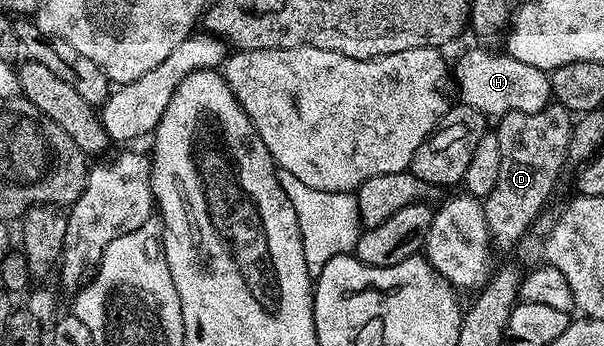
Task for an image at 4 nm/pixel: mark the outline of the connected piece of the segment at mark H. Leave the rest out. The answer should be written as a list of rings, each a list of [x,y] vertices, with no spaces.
[[[468,51],[454,63],[454,79],[455,75],[459,102],[478,109],[485,117],[499,117],[510,111],[538,113],[553,102],[549,72],[534,69],[534,65],[526,65],[526,61],[518,61],[506,53]]]

